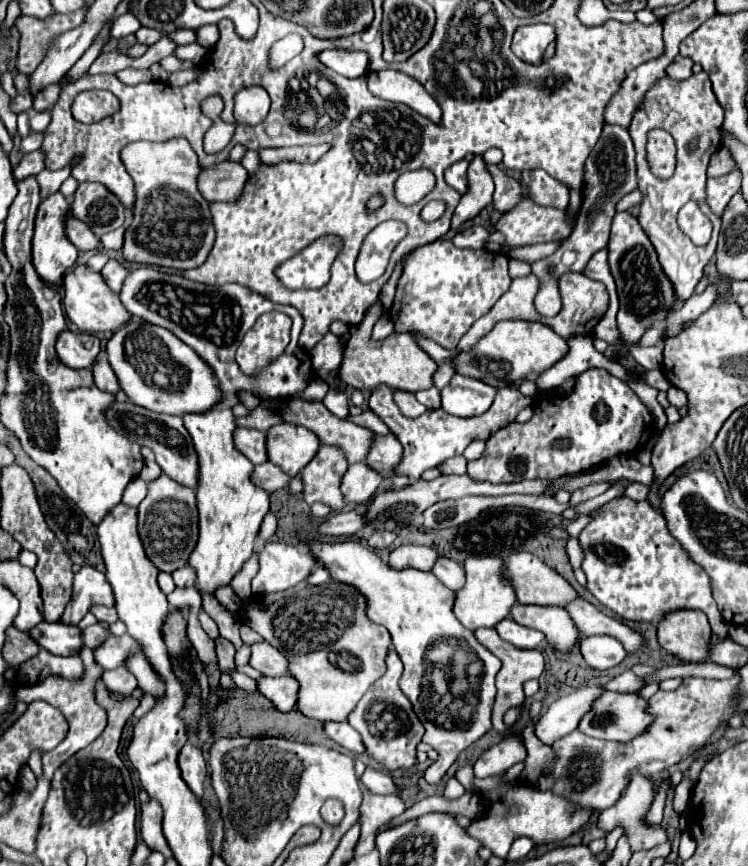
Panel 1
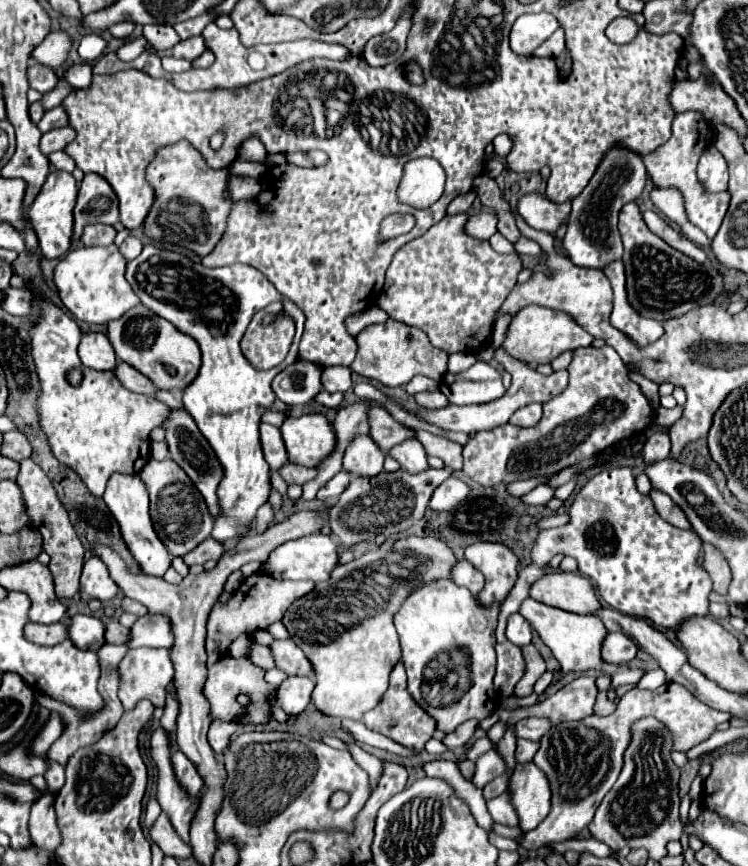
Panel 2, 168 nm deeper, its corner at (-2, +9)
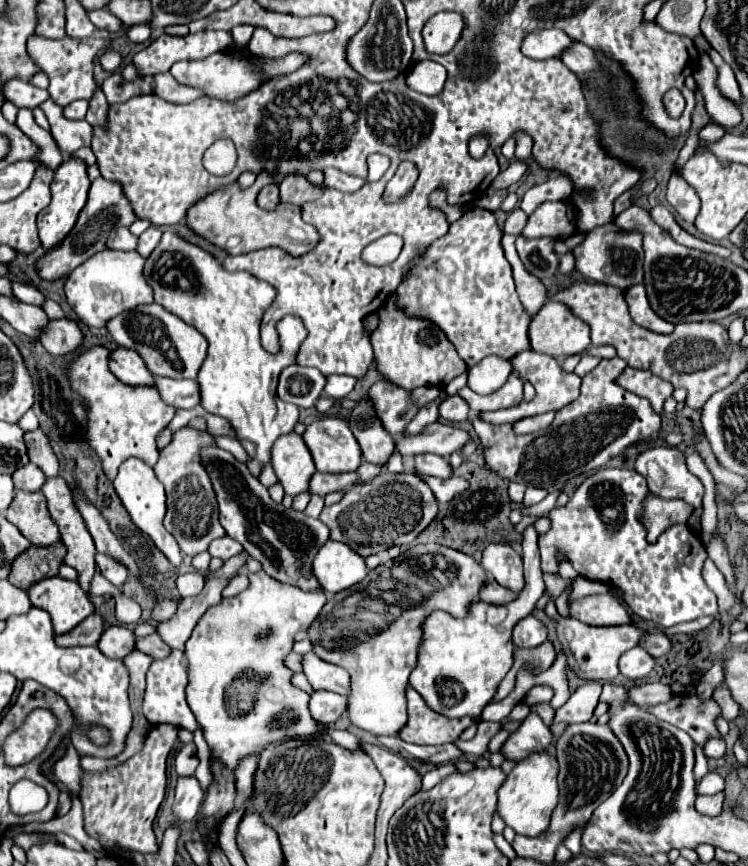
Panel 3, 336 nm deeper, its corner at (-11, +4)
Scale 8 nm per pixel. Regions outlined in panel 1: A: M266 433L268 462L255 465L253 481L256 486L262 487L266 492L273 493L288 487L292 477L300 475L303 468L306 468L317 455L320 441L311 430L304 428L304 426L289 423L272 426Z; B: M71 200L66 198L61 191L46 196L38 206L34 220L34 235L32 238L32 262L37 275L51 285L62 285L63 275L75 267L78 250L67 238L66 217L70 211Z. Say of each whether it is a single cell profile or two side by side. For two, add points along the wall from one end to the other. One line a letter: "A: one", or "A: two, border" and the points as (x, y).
A: two, border (268, 461), (276, 464), (291, 477)
B: one

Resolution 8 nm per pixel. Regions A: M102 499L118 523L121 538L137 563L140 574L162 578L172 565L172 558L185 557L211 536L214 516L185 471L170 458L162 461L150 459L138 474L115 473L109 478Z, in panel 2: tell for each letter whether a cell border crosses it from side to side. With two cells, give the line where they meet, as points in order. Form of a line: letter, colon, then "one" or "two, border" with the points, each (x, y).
A: two, border (138, 474), (147, 491), (149, 516), (154, 532), (172, 557)

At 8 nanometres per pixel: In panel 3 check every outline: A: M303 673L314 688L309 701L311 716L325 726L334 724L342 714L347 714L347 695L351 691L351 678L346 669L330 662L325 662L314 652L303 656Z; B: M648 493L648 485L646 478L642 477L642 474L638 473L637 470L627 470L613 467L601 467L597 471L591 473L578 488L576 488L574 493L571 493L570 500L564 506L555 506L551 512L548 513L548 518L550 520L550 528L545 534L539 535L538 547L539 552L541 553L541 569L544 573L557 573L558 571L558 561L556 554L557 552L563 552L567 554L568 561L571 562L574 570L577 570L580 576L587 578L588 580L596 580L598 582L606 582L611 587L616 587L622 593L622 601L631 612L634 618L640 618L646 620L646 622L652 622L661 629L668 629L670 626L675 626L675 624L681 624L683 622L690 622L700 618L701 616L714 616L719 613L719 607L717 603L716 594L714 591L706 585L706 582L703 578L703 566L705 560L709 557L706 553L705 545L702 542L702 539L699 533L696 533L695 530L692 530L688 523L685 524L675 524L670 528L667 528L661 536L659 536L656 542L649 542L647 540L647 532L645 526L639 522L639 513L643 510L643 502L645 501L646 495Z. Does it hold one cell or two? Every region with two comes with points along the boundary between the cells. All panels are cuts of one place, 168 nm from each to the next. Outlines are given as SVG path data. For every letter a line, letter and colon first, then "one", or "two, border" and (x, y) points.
A: two, border (315, 691), (326, 689), (346, 696)
B: one

